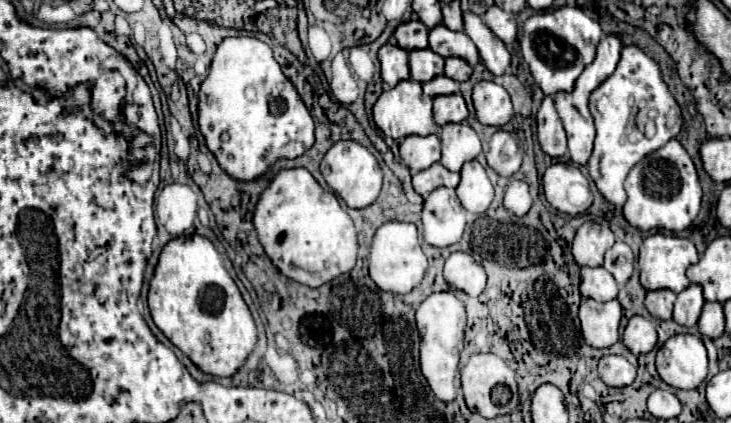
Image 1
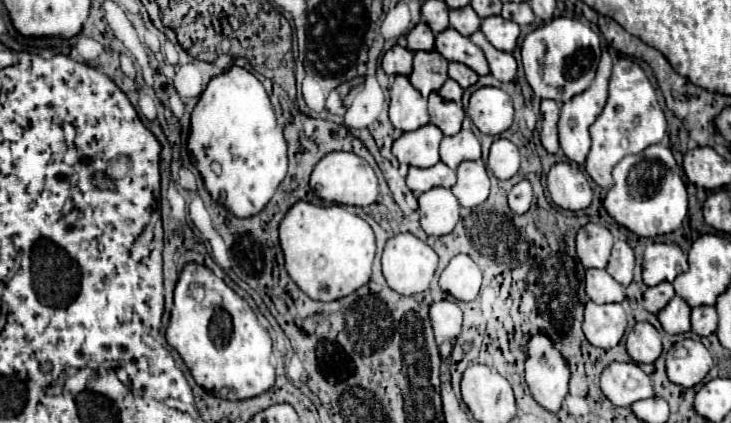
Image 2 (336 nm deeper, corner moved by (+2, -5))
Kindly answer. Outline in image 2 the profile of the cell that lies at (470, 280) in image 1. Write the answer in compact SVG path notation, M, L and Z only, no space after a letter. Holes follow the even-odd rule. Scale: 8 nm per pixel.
M455 255L443 269L439 287L459 301L473 301L481 287L481 269L469 255Z

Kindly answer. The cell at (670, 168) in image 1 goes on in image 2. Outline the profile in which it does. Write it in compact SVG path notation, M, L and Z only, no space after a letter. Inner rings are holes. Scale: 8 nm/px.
M651 145L643 153L627 155L613 169L615 185L607 191L603 201L607 213L629 231L641 237L665 235L681 227L687 215L687 189L683 183L683 173L665 145Z

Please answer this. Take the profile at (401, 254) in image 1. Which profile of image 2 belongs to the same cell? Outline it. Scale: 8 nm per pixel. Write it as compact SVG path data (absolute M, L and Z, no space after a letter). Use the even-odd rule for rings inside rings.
M399 233L385 243L383 257L381 257L383 277L393 291L397 291L401 295L415 295L429 287L433 273L437 269L437 259L439 259L437 253L427 243L423 243L421 239L417 239L411 233Z

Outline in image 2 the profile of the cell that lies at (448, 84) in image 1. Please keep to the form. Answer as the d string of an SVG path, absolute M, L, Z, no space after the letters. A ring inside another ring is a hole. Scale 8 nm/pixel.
M447 79L445 81L445 85L437 91L443 99L449 99L449 101L455 101L455 103L461 103L461 95L463 95L463 89L461 89L461 85L457 83L457 81L453 81L453 79Z

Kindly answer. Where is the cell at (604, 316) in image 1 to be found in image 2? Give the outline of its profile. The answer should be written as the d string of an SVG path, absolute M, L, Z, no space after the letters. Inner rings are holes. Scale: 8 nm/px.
M589 301L585 305L583 333L591 345L601 349L615 347L623 337L625 327L627 327L627 317L619 303L595 305L593 301Z

